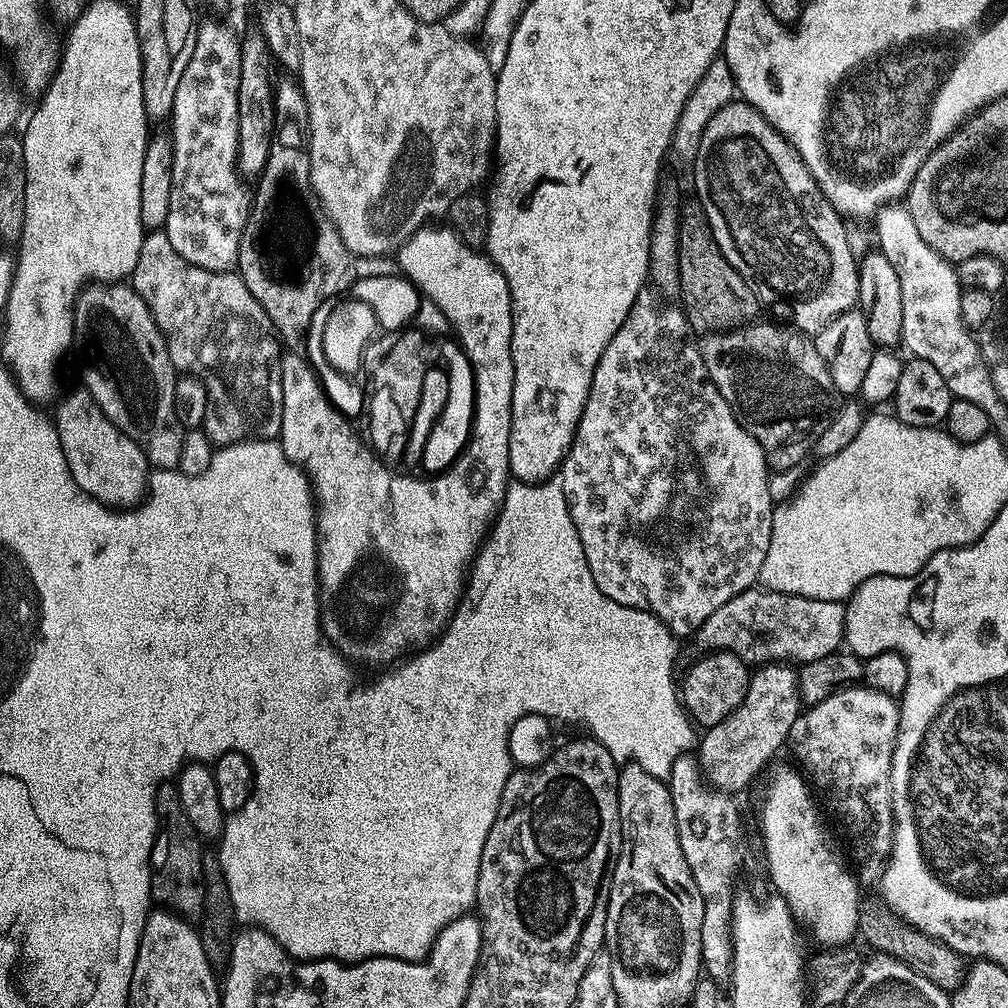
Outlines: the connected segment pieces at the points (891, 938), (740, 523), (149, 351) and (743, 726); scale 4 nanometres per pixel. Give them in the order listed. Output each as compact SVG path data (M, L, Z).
M883 902L872 904L869 908L868 905L861 907L858 932L861 937L864 935L865 942L872 947L872 950L906 962L906 966L922 974L922 978L930 978L930 982L934 982L942 991L949 994L957 992L968 976L969 965L965 957L959 956L957 952L950 950L942 942L922 934L920 930L910 926L900 916L895 916Z
M645 288L639 292L630 314L619 327L618 334L610 338L610 346L606 346L594 370L592 389L576 427L572 449L568 451L568 457L559 469L558 482L564 488L570 518L574 522L574 530L578 530L578 538L582 542L590 574L594 574L594 582L598 582L598 590L602 590L606 598L614 598L614 602L622 606L651 612L672 631L673 636L683 638L696 633L702 622L706 622L706 618L710 618L710 614L718 610L718 606L726 606L730 598L742 594L761 579L760 571L770 550L774 503L768 485L770 469L762 454L762 446L758 446L756 439L741 426L726 398L722 398L722 394L708 377L704 359L689 329L685 313L679 307L676 309L662 304L656 298L657 293L651 291Z
M93 282L81 291L76 298L76 306L74 309L74 332L77 337L85 336L88 341L85 342L84 348L88 351L88 365L84 368L84 384L83 387L94 398L94 402L98 402L98 406L102 410L102 414L106 414L106 418L110 418L110 422L114 422L114 426L118 426L118 430L125 432L133 442L144 451L149 465L156 470L172 470L177 467L176 464L184 456L184 436L186 429L178 422L178 414L174 406L174 386L178 379L176 367L170 362L170 354L168 347L164 341L164 335L160 332L160 327L152 321L150 310L146 306L146 302L142 302L142 298L135 292L132 287L124 282Z
M787 664L757 667L751 673L746 698L742 698L734 714L699 737L698 767L709 788L737 794L783 744L785 747L789 743L790 730L802 711L797 675L797 669Z

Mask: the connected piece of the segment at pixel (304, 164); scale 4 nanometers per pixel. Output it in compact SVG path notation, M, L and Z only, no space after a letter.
M288 152L288 160L292 164L269 164L266 162L263 172L258 177L260 185L254 188L252 211L256 216L256 272L238 272L246 282L246 290L258 298L262 310L270 318L276 328L276 335L285 345L292 346L295 340L300 340L308 332L316 311L327 302L331 296L339 292L347 293L352 285L364 276L399 276L399 259L392 256L370 256L361 258L354 255L342 242L338 230L324 213L320 199L310 178L310 162L308 154Z

